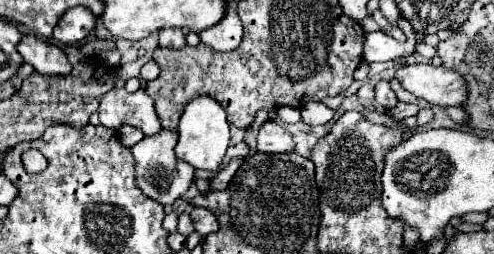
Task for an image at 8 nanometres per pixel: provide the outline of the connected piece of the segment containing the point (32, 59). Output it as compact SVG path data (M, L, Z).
M22 36L22 44L18 46L24 62L32 64L36 72L48 76L68 76L72 72L72 64L68 62L64 50L36 36Z

